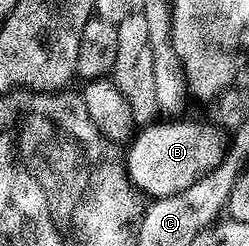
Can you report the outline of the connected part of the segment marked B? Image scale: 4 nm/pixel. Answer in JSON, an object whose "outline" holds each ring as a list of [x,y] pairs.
{"outline":[[[160,122],[141,126],[127,144],[128,151],[126,147],[128,177],[137,191],[152,199],[165,199],[194,185],[223,161],[226,147],[226,137],[212,123]]]}

